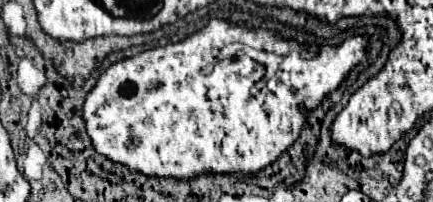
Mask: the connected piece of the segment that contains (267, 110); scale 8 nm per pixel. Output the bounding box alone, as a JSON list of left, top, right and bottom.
[83,29,367,179]

